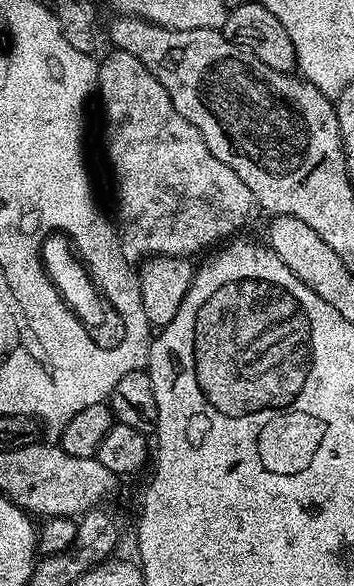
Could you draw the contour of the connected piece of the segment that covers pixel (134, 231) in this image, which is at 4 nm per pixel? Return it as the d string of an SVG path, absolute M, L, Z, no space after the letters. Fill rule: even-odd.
M111 50L101 60L97 104L98 100L103 111L103 148L107 151L107 164L115 183L113 220L126 260L143 262L152 256L191 258L194 252L206 253L238 233L235 231L246 222L253 209L249 186L245 186L245 182L241 182L241 178L237 178L237 174L233 174L233 170L205 146L205 138L201 138L197 126L185 122L185 118L177 114L165 86L161 86L161 82L133 58L133 54Z

